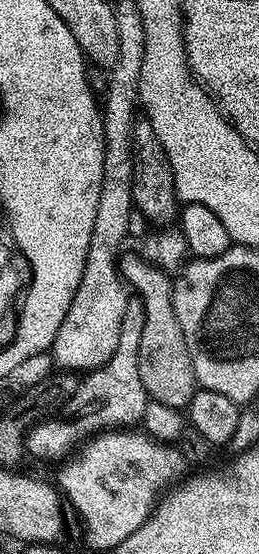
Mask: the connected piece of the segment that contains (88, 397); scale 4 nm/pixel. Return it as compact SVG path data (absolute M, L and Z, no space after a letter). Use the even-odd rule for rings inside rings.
M130 296L127 307L123 311L123 323L119 326L119 347L115 347L115 355L111 355L107 363L92 370L78 384L77 388L69 394L64 409L56 417L40 422L30 430L26 438L26 448L31 457L46 457L49 461L64 462L86 439L102 431L121 431L141 422L145 408L150 403L150 397L144 389L139 371L143 323L144 303L139 296Z

